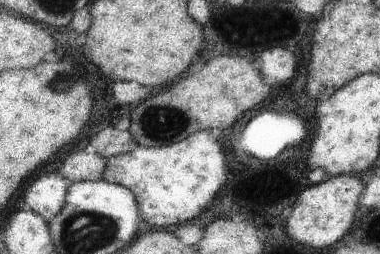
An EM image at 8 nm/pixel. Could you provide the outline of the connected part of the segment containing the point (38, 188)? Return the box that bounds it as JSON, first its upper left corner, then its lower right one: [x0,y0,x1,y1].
[24,173,72,220]

